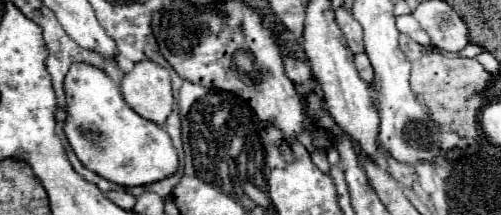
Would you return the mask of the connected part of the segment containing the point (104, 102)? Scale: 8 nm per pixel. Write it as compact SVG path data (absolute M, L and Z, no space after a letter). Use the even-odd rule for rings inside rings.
M84 62L74 64L64 80L64 90L66 90L66 102L68 102L68 116L66 116L68 122L64 124L64 132L76 156L86 168L90 168L92 172L120 186L148 186L178 172L178 154L172 146L168 132L160 128L158 124L138 116L124 102L120 88L102 70Z

